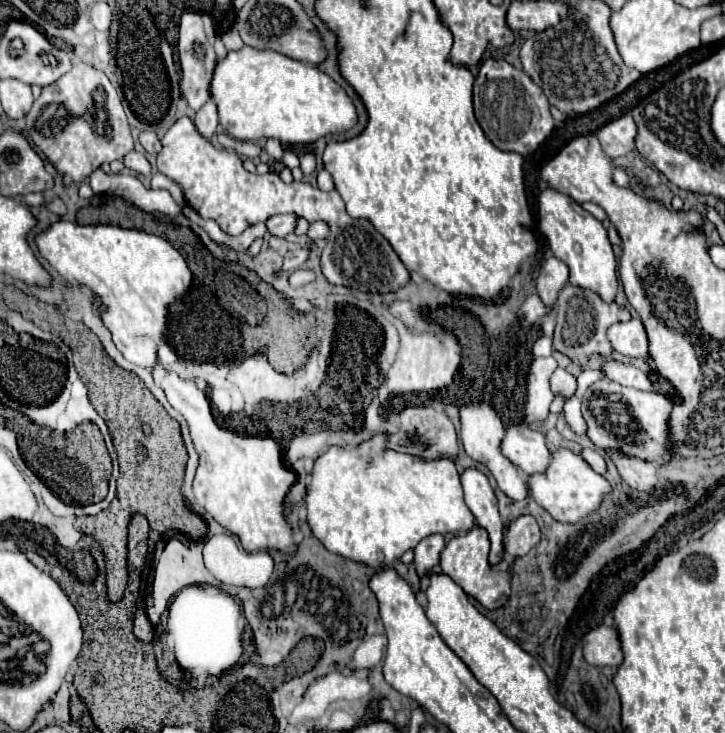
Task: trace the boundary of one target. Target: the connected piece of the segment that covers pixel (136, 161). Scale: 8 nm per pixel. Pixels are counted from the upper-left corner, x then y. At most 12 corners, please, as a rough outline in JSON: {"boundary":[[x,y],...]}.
{"boundary":[[129,152],[123,162],[143,176],[151,174],[151,164],[139,152]]}

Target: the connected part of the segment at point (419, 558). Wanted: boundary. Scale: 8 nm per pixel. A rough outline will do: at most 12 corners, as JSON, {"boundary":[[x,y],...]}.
{"boundary":[[441,534],[419,542],[413,564],[421,580],[439,564]]}

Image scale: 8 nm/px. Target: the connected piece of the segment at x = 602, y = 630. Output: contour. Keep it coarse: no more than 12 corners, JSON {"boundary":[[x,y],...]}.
{"boundary":[[599,626],[585,638],[585,660],[621,666],[615,626]]}

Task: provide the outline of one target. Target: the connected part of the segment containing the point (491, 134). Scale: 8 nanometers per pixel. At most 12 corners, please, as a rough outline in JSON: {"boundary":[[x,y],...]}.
{"boundary":[[505,60],[481,62],[479,126],[529,156],[553,132],[547,96]]}

